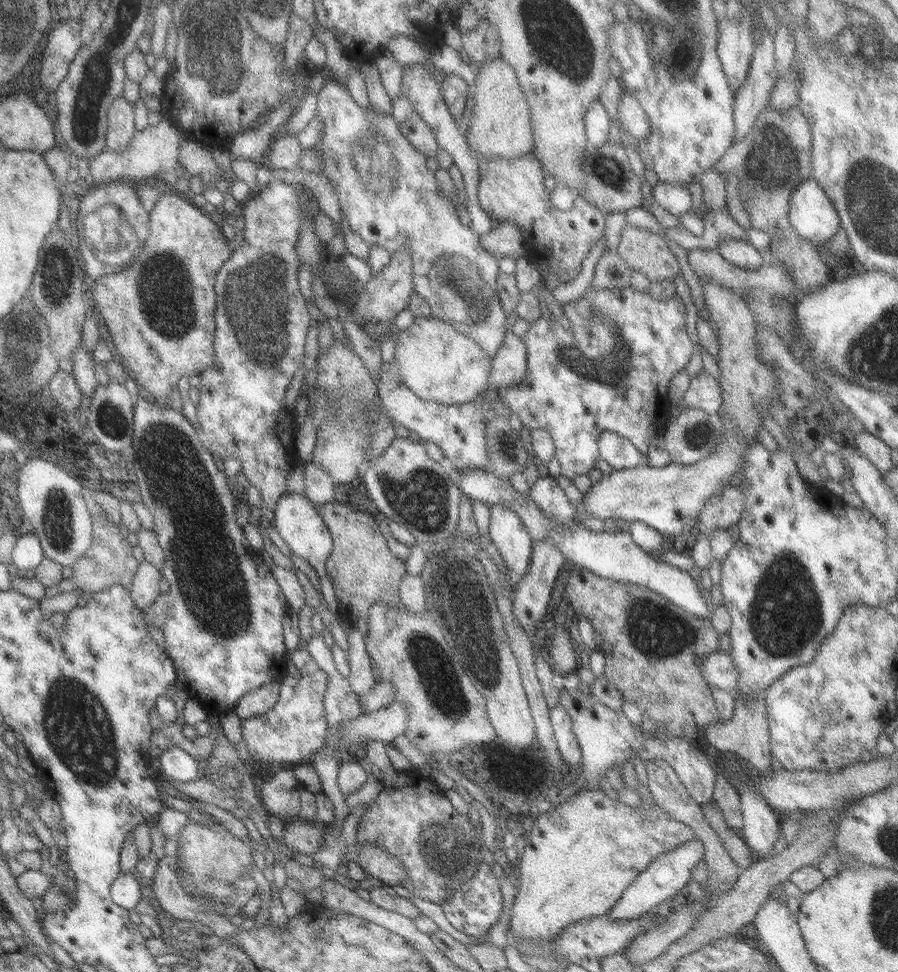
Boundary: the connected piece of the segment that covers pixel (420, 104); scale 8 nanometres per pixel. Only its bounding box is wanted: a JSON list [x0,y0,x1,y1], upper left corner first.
[400,62,493,236]

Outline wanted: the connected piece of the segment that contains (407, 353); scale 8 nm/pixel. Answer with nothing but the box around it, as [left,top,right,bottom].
[393,317,493,406]

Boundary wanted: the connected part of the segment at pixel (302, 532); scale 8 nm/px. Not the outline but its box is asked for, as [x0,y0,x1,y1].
[272,491,332,576]

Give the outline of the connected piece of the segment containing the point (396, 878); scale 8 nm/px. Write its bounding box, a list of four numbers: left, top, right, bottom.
[355,843,405,889]

